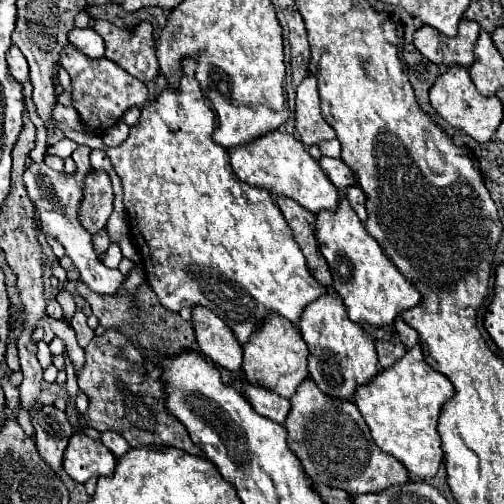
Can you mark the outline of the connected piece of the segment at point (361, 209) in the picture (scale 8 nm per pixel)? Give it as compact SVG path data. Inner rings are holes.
M352 185L352 187L348 187L348 189L344 191L344 195L346 195L346 199L350 201L350 205L352 205L352 209L356 211L356 215L360 217L360 221L364 223L364 221L366 221L366 207L364 207L366 197L364 197L364 191L362 191L358 185Z

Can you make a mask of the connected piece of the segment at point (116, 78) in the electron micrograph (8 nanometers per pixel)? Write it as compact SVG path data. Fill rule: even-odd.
M70 57L70 65L68 73L72 77L72 107L80 113L82 121L100 131L116 125L122 115L130 109L130 107L142 107L144 101L148 99L148 89L146 85L136 79L134 75L128 75L128 71L124 71L118 63L102 57L102 59L88 59L88 57Z

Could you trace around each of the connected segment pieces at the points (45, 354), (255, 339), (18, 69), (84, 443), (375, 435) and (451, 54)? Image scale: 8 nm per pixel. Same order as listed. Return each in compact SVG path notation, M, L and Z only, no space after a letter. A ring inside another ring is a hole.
M44 341L38 342L38 353L37 353L38 361L43 369L46 369L49 365L52 364L52 358L50 354L50 350L48 344Z
M280 315L264 319L260 331L256 331L244 345L242 371L250 385L274 391L280 397L290 399L300 383L308 379L308 349L300 331L292 323L288 323L288 319L280 319Z
M12 45L10 51L8 51L8 67L10 67L10 73L14 75L16 81L20 81L20 83L30 81L30 75L28 75L28 63L26 63L22 51L20 51L16 45Z
M74 433L64 453L64 471L78 483L90 477L110 477L116 469L116 457L100 443L84 433Z
M416 345L416 347L408 349L408 353L398 363L394 363L390 369L380 371L372 379L372 383L358 387L354 401L356 401L356 407L360 409L366 425L370 427L370 435L378 443L378 447L384 453L396 457L408 469L410 475L430 479L438 473L438 469L444 461L444 455L440 449L440 435L438 435L436 425L438 425L438 417L442 413L442 407L452 399L452 395L454 395L454 387L452 387L450 379L446 375L442 375L440 371L434 371L424 361L424 353L422 353L420 345Z
M462 19L458 35L448 37L440 31L436 31L430 25L420 27L414 33L414 45L416 49L432 63L436 65L460 65L460 67L472 67L476 61L474 57L474 45L480 33L480 25L476 21Z

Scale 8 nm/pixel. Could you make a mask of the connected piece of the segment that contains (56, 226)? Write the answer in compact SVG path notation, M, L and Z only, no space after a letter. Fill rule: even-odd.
M82 145L82 149L74 151L73 160L76 161L76 171L70 175L50 169L44 161L32 163L24 171L24 185L26 185L30 201L38 209L42 233L46 237L54 237L66 249L66 255L74 261L74 265L80 271L80 281L86 283L96 293L114 295L118 291L118 287L122 285L124 275L118 269L108 269L104 263L100 263L100 259L94 251L92 233L88 233L84 229L84 225L80 223L80 215L78 215L80 213L80 199L84 199L84 177L92 171L88 155L90 155L90 147L86 147L86 145Z

